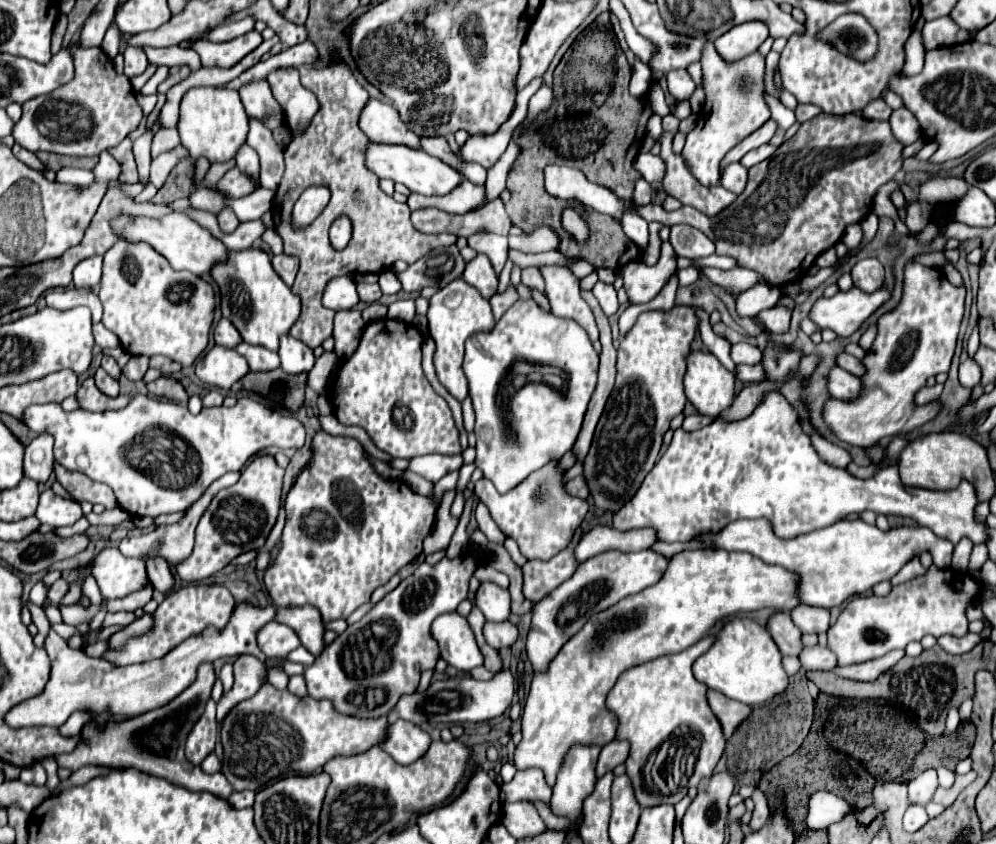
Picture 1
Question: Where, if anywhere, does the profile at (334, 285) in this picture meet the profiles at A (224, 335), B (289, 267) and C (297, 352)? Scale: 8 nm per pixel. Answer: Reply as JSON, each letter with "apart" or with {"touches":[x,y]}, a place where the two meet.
{"A":"apart","B":"apart","C":"apart"}

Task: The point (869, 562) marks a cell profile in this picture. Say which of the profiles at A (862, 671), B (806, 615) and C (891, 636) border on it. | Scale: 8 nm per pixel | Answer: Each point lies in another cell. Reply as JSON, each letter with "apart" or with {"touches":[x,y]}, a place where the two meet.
{"A":"apart","B":{"touches":[814,606]},"C":{"touches":[856,596]}}

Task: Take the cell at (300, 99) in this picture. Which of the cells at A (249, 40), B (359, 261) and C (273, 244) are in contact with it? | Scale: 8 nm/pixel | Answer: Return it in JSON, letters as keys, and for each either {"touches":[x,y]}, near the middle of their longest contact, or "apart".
{"A":"apart","B":{"touches":[316,100]},"C":"apart"}

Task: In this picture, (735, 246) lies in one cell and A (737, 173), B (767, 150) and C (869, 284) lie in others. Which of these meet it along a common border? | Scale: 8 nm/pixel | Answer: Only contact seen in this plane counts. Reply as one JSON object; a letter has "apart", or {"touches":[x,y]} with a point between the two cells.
{"A":{"touches":[746,183]},"B":{"touches":[764,159]},"C":"apart"}

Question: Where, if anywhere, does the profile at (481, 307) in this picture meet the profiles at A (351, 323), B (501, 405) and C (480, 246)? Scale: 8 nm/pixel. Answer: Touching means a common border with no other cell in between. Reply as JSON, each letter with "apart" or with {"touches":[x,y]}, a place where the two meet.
{"A":"apart","B":{"touches":[464,354]},"C":"apart"}

